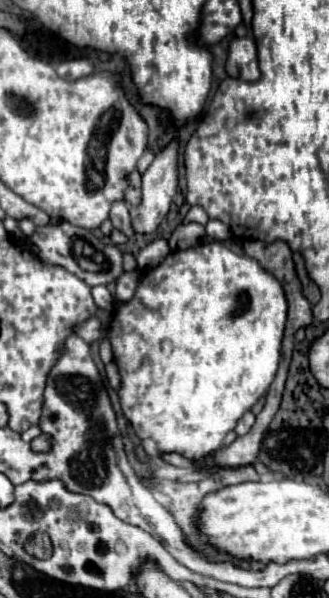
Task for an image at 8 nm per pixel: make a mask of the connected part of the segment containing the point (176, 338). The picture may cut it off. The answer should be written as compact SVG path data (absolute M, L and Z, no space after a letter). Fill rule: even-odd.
M205 242L187 250L169 252L165 262L161 262L157 268L149 270L141 278L133 300L117 306L113 320L105 330L107 338L111 340L113 356L121 372L121 390L119 390L121 410L125 418L131 422L135 434L139 438L153 438L157 442L157 450L179 450L179 454L187 454L187 458L207 458L207 454L223 446L225 434L233 430L237 420L247 410L251 410L251 406L269 390L277 374L279 360L281 360L281 340L283 340L285 320L287 320L287 298L285 298L283 286L271 272L263 270L257 260L249 256L239 256L231 252L227 246L223 246L221 242Z

